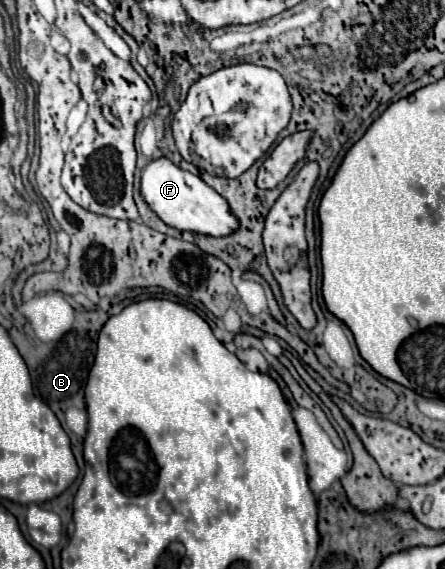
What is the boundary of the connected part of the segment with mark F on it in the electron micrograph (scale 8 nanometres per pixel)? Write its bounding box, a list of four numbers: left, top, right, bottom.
[140,156,238,236]

